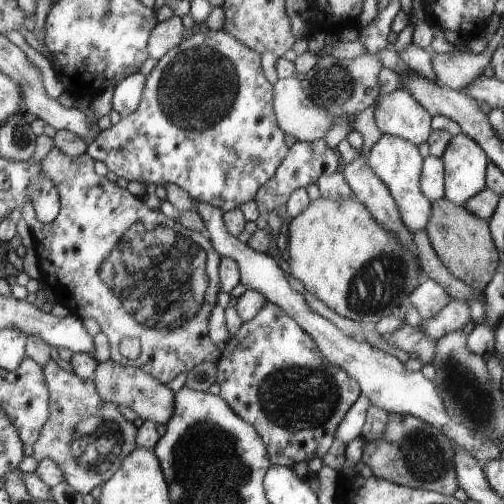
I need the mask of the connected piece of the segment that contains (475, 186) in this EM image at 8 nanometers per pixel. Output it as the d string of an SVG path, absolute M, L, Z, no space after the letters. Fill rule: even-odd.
M464 133L454 135L441 159L445 198L454 204L463 205L487 187L490 157L473 137Z

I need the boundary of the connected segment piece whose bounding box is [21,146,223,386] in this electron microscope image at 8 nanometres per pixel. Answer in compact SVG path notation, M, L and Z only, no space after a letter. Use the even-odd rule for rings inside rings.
M53 146L46 157L40 162L43 166L44 176L48 176L48 180L52 180L52 184L55 184L60 194L61 207L58 214L49 222L44 223L36 218L36 209L34 208L34 202L28 200L27 204L21 210L21 214L29 226L29 230L33 239L33 247L37 257L39 266L39 272L41 274L44 283L50 288L50 292L55 294L57 304L62 304L64 308L68 310L70 314L74 314L80 319L90 317L95 318L100 326L101 332L106 334L109 340L109 346L111 348L110 359L122 366L126 367L138 367L144 369L148 374L151 374L160 384L169 385L171 379L176 378L178 374L182 372L188 372L192 370L194 366L202 364L202 362L214 362L223 358L223 350L220 350L218 346L208 335L208 318L210 318L210 312L214 310L218 294L221 292L222 281L220 280L220 253L216 252L212 242L208 240L206 230L200 230L200 232L194 232L192 229L184 228L179 222L172 220L161 209L150 209L144 206L142 198L136 198L136 196L130 194L128 190L110 182L107 177L100 178L96 172L94 172L94 160L90 160L90 156L86 153L82 156L69 157L67 153L59 149L57 146ZM126 336L135 337L140 340L141 352L137 359L125 358L120 353L120 340L126 338Z

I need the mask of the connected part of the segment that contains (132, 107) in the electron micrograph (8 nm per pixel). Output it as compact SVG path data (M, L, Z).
M142 73L128 75L122 82L113 88L112 108L121 117L128 116L138 110L142 102L142 93L146 84L146 76Z

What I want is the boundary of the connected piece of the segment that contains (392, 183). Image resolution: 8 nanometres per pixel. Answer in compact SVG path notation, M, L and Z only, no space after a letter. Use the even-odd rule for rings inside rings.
M382 134L368 152L367 157L372 170L380 177L380 180L384 181L384 184L387 184L391 195L395 198L403 216L404 224L408 226L413 234L416 231L424 230L431 219L434 205L423 193L422 162L426 162L426 160L422 160L422 156L418 152L418 146L414 146L411 141L398 136Z

